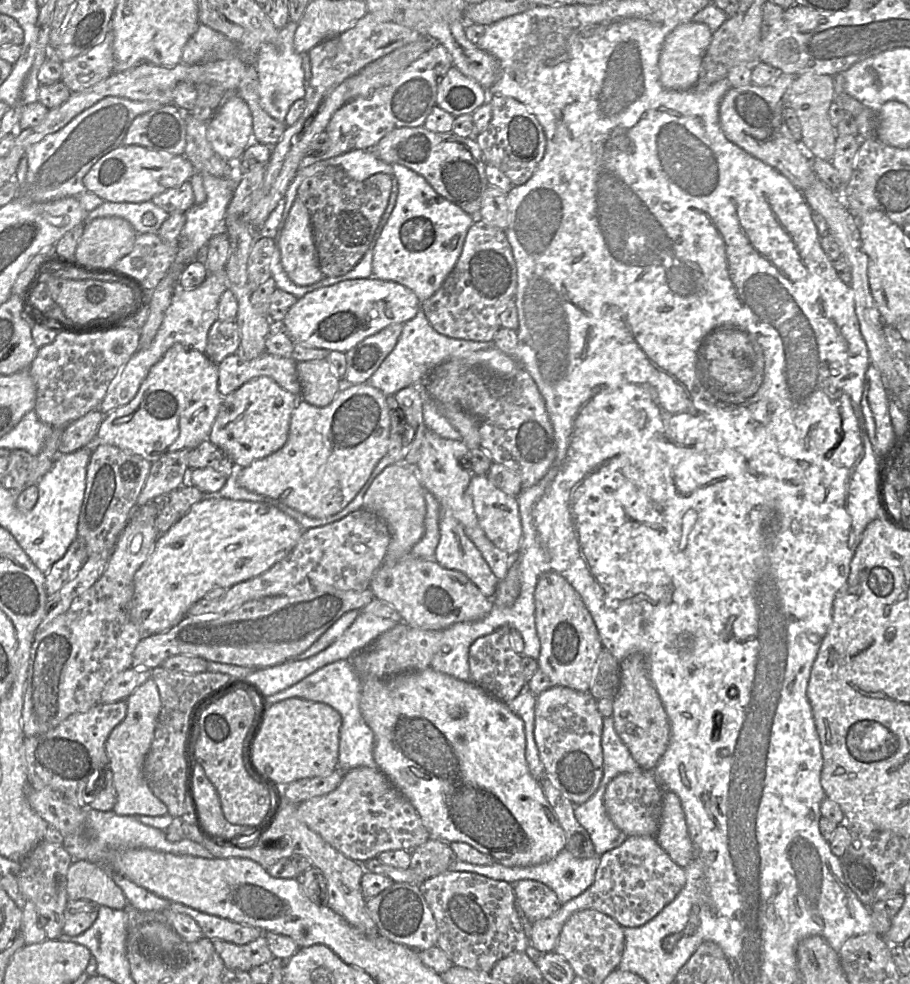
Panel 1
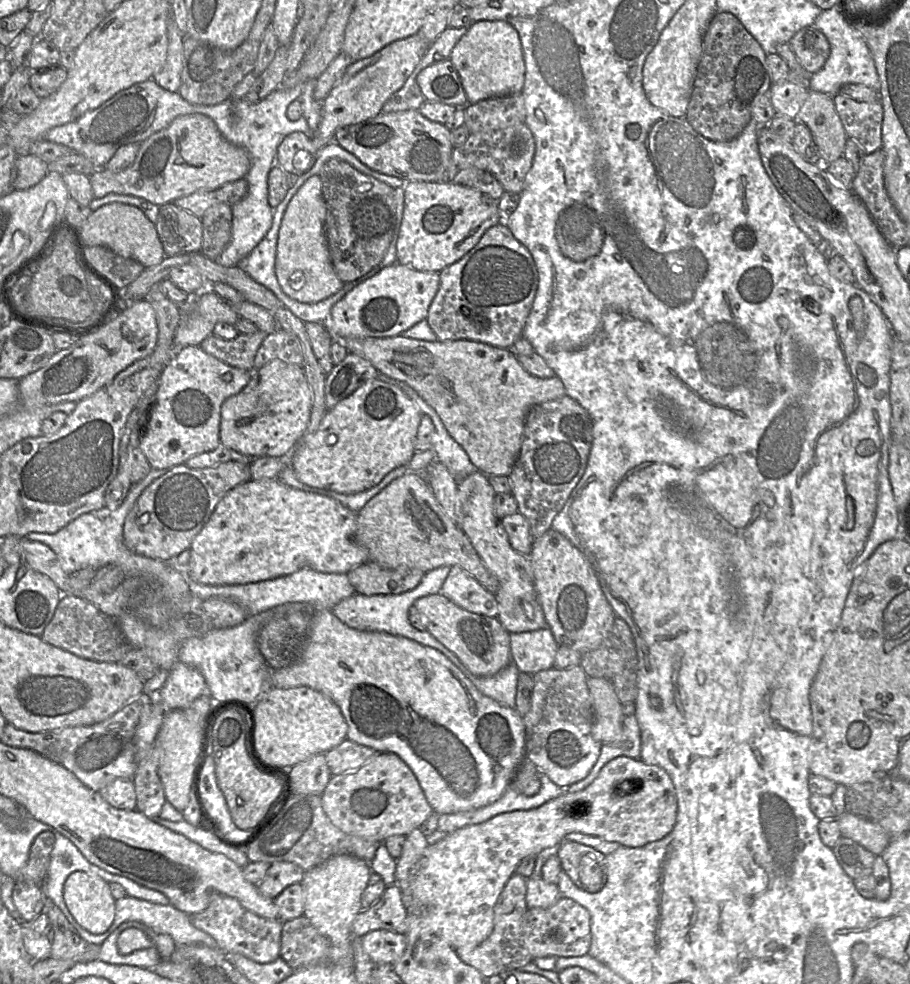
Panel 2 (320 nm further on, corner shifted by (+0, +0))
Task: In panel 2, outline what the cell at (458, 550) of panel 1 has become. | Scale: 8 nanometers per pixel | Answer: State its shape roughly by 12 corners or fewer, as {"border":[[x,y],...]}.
{"border":[[459,566],[440,594],[469,612],[498,617],[495,595]]}

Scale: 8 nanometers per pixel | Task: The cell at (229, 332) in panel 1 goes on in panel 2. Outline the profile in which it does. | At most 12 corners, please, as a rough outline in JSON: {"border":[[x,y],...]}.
{"border":[[257,330],[233,340],[212,334],[200,347],[232,367],[253,371],[267,335]]}

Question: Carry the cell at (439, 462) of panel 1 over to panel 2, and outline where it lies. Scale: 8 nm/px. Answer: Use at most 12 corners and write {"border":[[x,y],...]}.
{"border":[[477,470],[457,483],[458,526],[499,582],[509,633],[548,628],[529,556],[513,549],[496,492]]}

